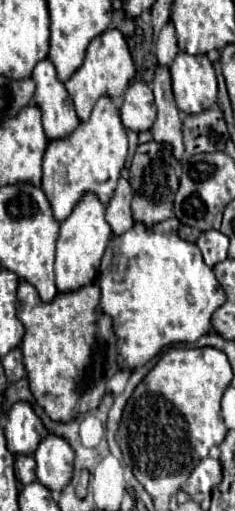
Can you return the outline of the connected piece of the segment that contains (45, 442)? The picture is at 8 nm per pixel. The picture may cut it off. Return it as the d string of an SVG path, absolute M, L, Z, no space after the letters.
M48 435L40 441L34 459L36 459L36 479L46 485L50 491L62 491L74 469L74 457L70 443L60 435Z

